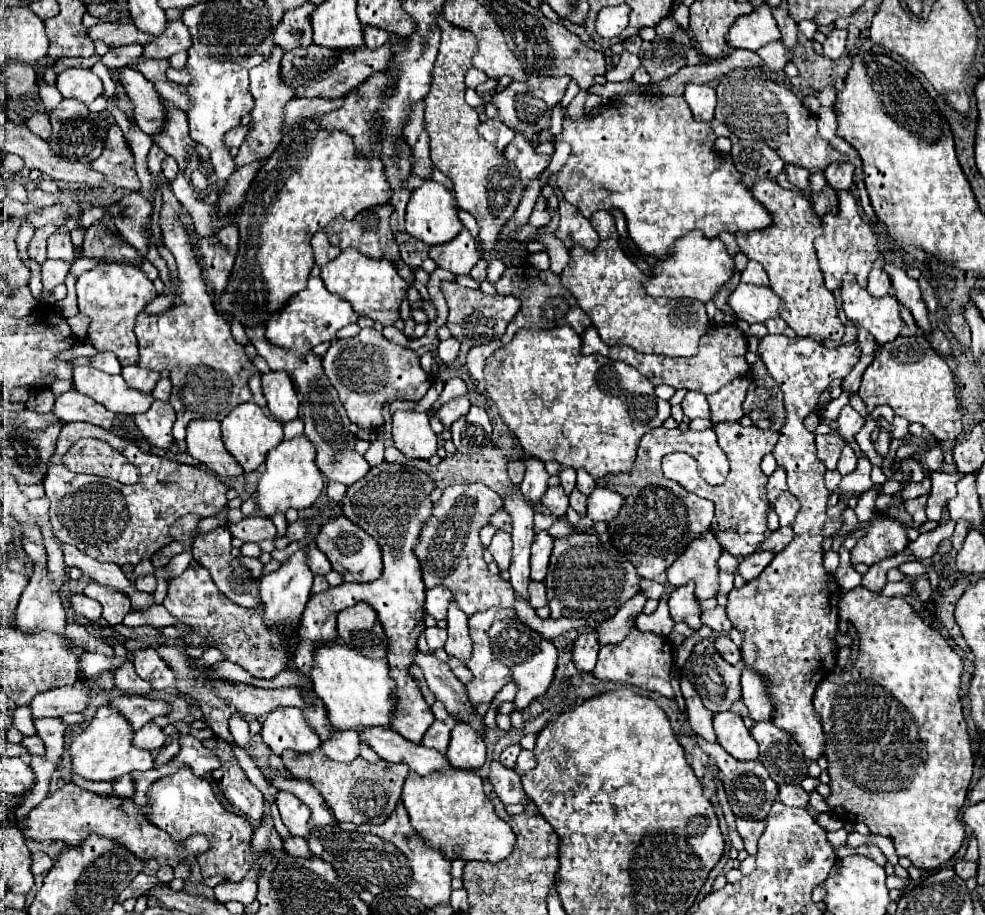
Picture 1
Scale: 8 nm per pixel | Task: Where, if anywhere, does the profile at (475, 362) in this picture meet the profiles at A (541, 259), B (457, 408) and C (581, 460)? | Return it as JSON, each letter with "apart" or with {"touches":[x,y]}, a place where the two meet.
{"A":"apart","B":"apart","C":{"touches":[486,360]}}

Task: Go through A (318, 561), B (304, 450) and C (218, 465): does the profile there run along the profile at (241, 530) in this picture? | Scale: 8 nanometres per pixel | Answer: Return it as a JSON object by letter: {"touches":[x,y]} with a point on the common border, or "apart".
{"A":"apart","B":{"touches":[264,514]},"C":"apart"}

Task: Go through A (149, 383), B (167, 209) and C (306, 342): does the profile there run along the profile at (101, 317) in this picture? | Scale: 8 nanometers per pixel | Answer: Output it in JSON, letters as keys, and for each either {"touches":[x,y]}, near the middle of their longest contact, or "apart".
{"A":{"touches":[130,364]},"B":{"touches":[136,335]},"C":"apart"}

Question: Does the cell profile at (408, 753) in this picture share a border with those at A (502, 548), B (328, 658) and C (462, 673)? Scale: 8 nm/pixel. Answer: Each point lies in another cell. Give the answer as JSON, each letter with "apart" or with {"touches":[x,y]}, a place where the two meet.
{"A":"apart","B":{"touches":[374,726]},"C":"apart"}

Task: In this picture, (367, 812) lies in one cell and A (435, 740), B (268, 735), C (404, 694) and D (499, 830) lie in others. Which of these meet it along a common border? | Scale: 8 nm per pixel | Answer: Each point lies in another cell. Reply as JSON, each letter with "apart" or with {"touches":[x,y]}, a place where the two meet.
{"A":"apart","B":{"touches":[299,751]},"C":"apart","D":{"touches":[403,784]}}

